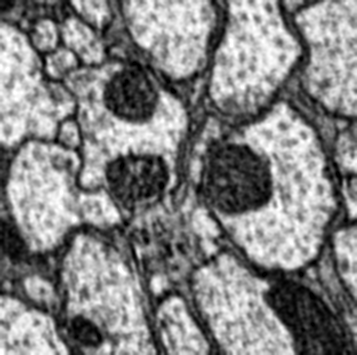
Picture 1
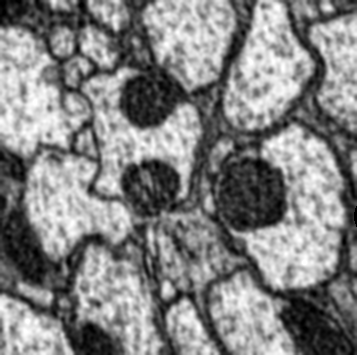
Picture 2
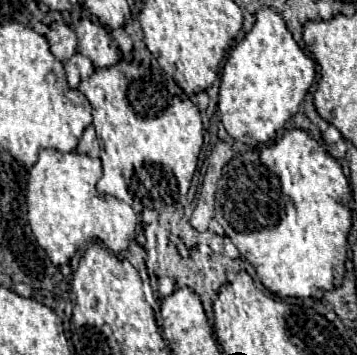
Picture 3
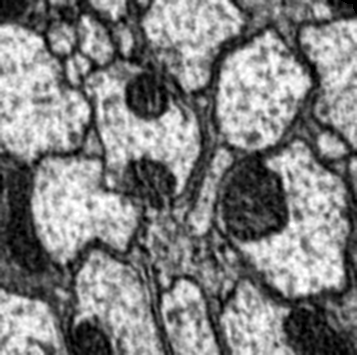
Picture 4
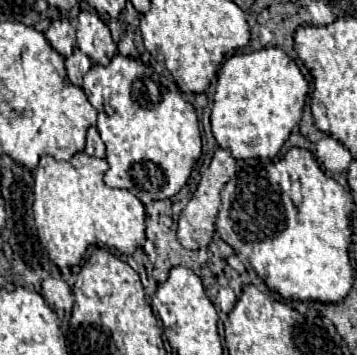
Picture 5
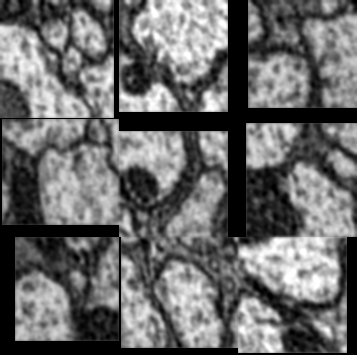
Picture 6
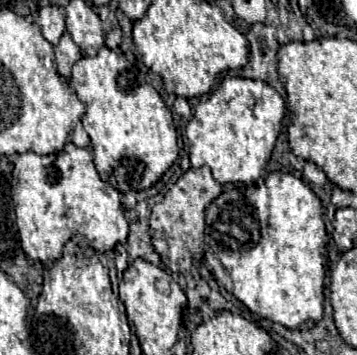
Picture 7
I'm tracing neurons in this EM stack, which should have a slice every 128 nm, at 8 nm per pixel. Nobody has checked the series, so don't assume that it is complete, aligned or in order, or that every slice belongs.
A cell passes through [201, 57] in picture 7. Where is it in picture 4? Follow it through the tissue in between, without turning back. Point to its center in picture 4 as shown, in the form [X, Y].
[185, 29]

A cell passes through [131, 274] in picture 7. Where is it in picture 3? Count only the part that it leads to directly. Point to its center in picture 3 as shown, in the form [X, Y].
[184, 321]

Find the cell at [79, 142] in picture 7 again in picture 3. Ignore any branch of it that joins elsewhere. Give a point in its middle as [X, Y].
[88, 145]

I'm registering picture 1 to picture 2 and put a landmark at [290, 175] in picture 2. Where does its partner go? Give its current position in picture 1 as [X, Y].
[276, 163]

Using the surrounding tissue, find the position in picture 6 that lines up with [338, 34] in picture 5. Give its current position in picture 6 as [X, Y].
[348, 23]

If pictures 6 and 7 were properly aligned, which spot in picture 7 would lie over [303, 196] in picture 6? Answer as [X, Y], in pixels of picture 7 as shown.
[272, 202]

